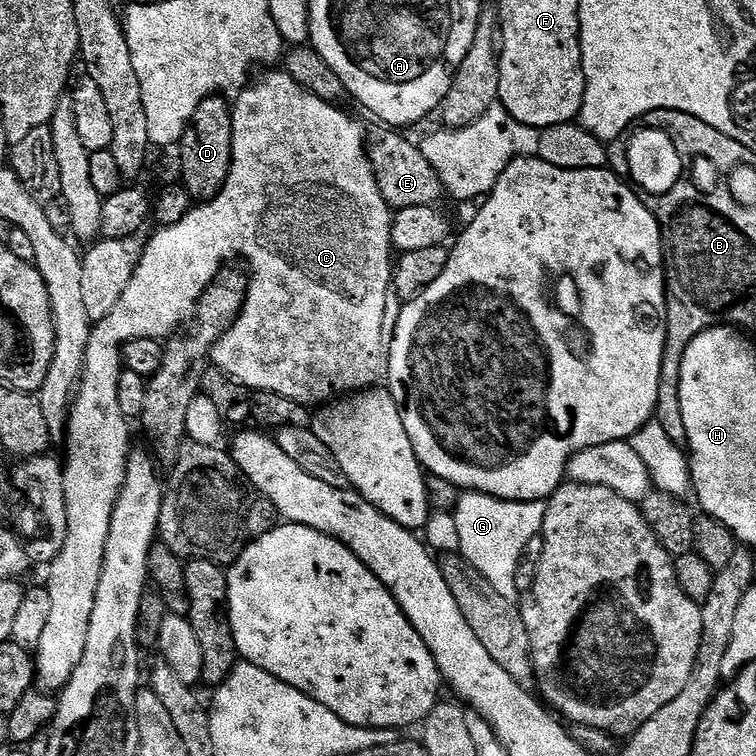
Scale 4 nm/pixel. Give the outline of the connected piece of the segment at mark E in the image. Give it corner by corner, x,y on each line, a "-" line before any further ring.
396,130
385,131
385,136
380,136
376,141
371,141
368,148
368,156
372,160
372,169
376,175
378,182
378,190
382,190
382,198
386,198
388,207
393,210
409,208
410,206
426,206
427,204
436,206
441,202
440,196
445,195
444,187
440,184
438,174
434,170
434,166
430,166
430,162
426,162
426,158
422,154
422,150
415,144
411,144
407,140
407,135
401,134

